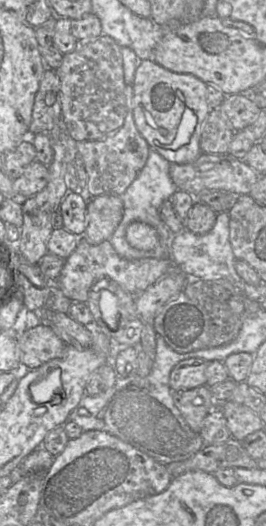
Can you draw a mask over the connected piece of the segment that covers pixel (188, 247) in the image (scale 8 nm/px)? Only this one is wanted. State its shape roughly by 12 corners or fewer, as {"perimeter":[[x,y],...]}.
{"perimeter":[[229,212],[206,234],[173,236],[170,258],[191,279],[226,279],[241,290]]}

